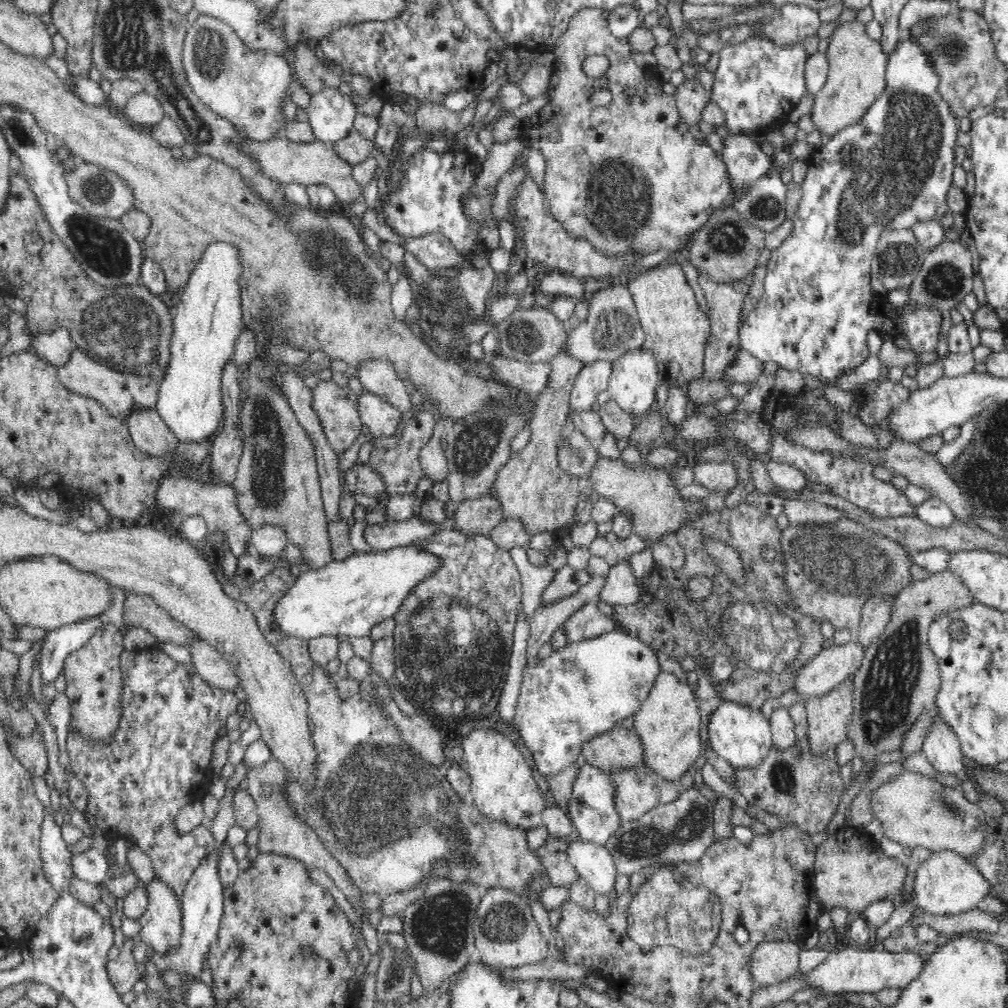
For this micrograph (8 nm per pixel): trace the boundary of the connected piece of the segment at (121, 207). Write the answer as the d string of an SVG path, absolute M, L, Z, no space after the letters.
M79 160L76 170L65 171L68 182L69 195L94 217L105 217L112 220L121 220L134 207L133 190L118 177L104 167Z

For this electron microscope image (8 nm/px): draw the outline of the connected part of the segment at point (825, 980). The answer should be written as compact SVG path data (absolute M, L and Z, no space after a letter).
M848 943L844 946L844 952L831 950L821 964L807 974L806 985L817 986L821 994L850 993L877 993L885 988L902 989L918 977L922 970L923 958L917 950L903 953L891 953L879 948L874 950L862 950Z

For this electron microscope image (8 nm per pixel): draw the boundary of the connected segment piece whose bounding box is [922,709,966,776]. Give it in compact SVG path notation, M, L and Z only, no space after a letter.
M935 713L935 723L930 727L924 739L922 749L928 762L935 771L950 776L960 775L965 770L965 757L961 752L960 743L950 727Z

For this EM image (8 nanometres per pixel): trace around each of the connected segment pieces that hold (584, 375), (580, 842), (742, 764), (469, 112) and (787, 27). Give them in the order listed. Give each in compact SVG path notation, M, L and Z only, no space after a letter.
M610 360L588 362L580 368L570 395L570 406L574 410L591 410L598 394L606 390L611 375Z
M575 835L568 838L568 843L572 866L595 894L608 896L615 890L618 872L608 849Z
M732 701L720 702L709 716L709 740L713 749L735 770L758 768L771 749L771 728L768 718L758 710L742 707Z
M426 103L420 105L414 113L414 124L420 130L445 129L453 133L466 128L472 121L476 106L470 104L464 112L454 112L444 107L441 103Z
M784 4L774 7L772 14L766 16L762 33L766 37L772 37L778 45L794 45L809 36L814 36L818 33L821 21L818 17L818 12L806 5Z

